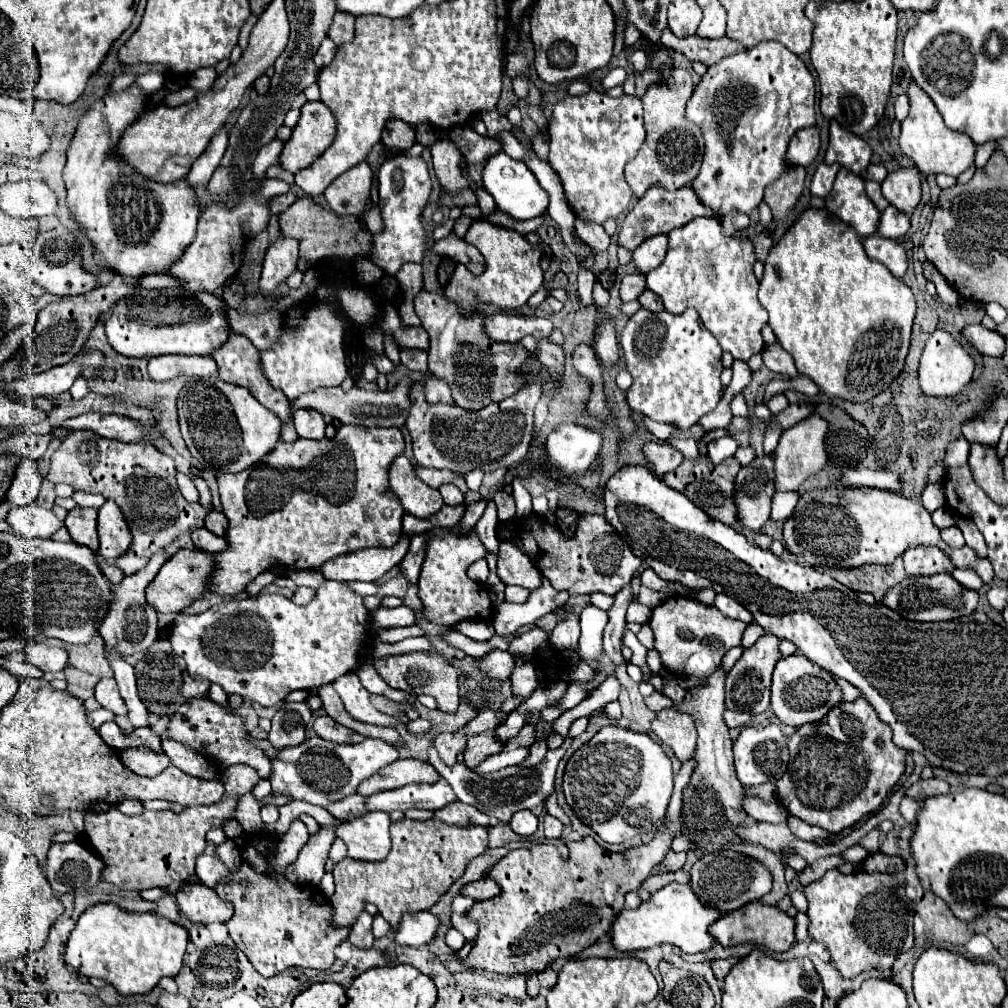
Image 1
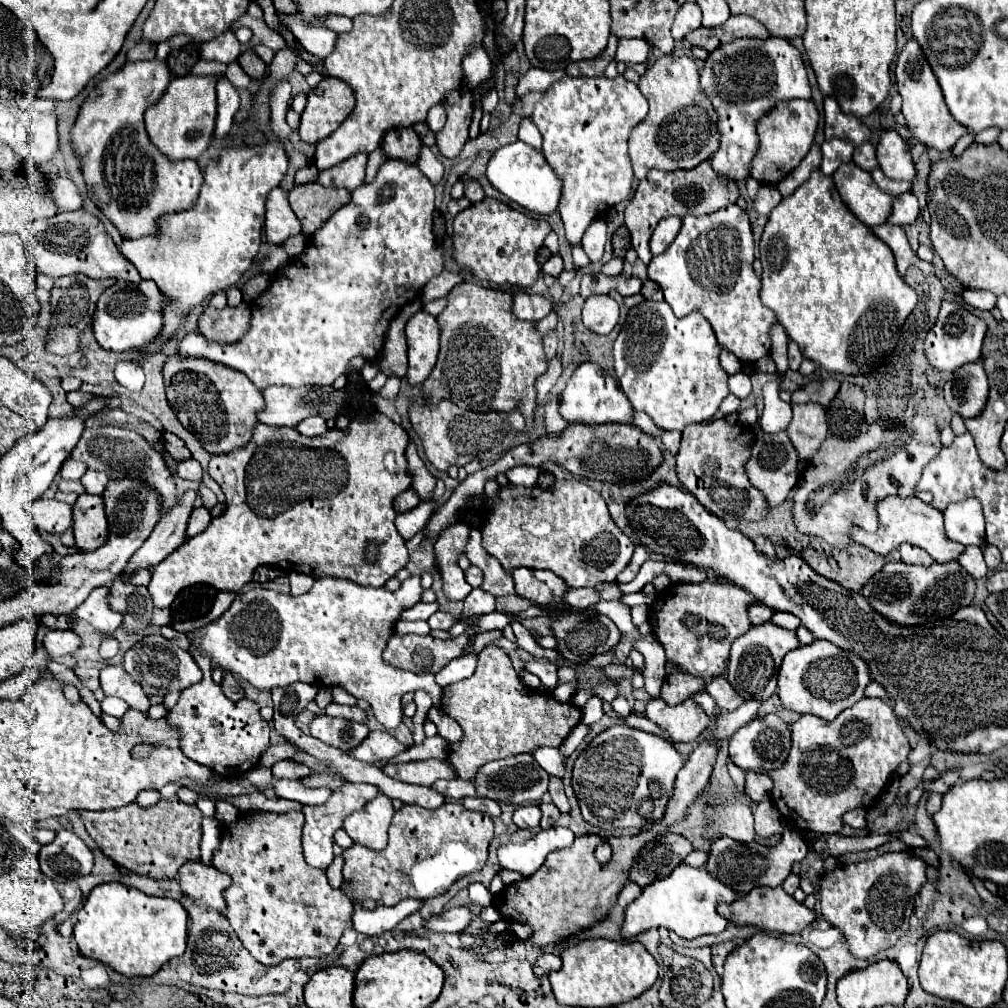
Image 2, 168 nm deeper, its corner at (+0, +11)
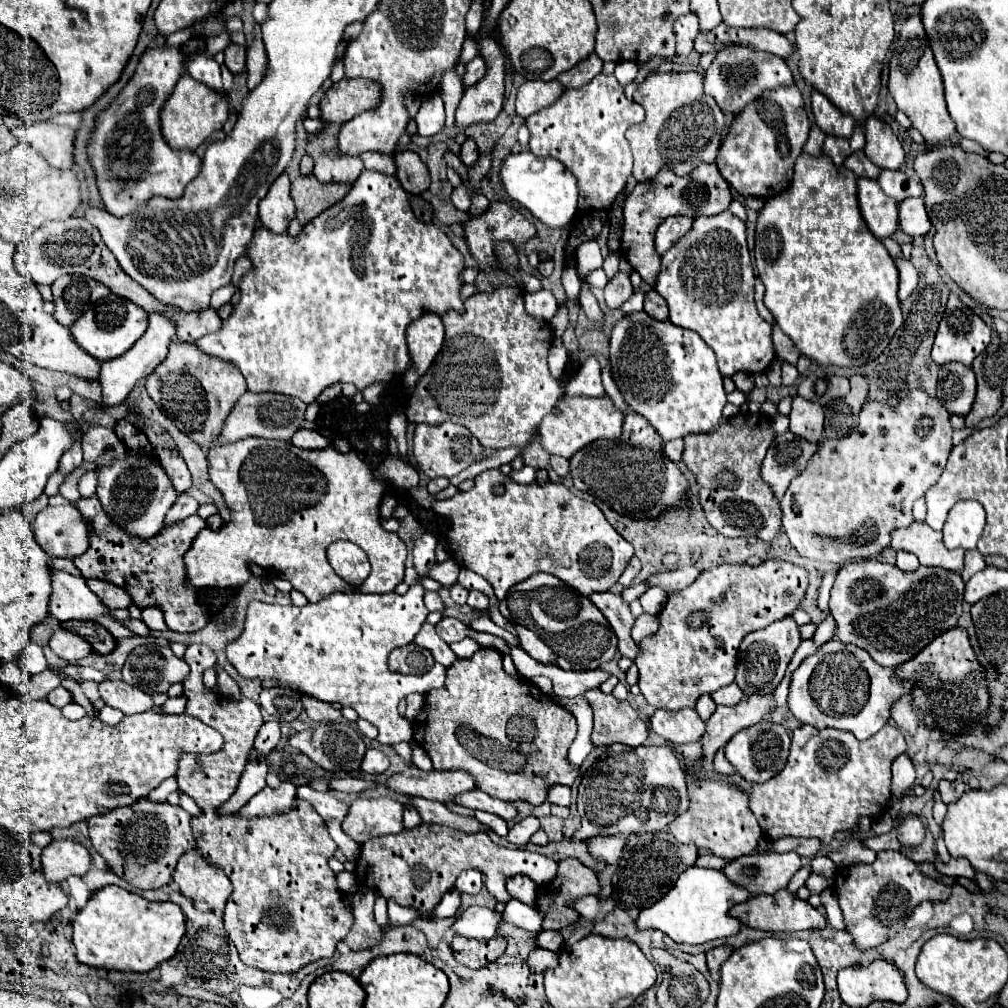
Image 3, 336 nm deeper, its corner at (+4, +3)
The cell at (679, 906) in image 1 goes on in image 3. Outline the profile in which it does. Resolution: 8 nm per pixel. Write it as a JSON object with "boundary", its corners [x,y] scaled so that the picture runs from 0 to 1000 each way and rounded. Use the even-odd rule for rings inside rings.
{"boundary":[[[685,860],[681,862],[671,878],[663,884],[659,892],[655,892],[649,900],[637,902],[631,914],[633,922],[655,922],[671,936],[694,938],[712,930],[724,930],[734,924],[734,914],[724,908],[726,898],[738,896],[744,892],[744,886],[728,878],[716,864],[698,862],[698,860]]]}

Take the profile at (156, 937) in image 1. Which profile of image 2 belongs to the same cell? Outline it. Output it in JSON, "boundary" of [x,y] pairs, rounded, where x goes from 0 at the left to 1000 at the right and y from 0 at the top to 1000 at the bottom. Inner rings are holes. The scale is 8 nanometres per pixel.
{"boundary":[[[103,876],[91,882],[85,896],[75,904],[73,934],[87,951],[109,957],[125,969],[149,969],[185,941],[187,906],[173,892],[143,888],[121,876]]]}

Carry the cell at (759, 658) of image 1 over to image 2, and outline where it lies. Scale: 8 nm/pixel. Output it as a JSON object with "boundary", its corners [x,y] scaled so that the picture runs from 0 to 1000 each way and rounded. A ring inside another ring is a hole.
{"boundary":[[[756,618],[744,622],[736,632],[732,632],[724,646],[724,660],[722,660],[722,678],[728,682],[728,686],[736,693],[750,693],[758,695],[770,686],[770,674],[772,664],[778,654],[778,650],[786,644],[790,644],[794,638],[790,634],[788,626],[776,624],[768,618]]]}

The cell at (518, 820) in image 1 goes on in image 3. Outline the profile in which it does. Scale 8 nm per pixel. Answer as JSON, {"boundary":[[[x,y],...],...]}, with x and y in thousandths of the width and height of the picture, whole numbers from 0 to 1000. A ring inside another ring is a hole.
{"boundary":[[[522,811],[518,814],[514,814],[502,828],[502,832],[510,838],[522,838],[526,834],[526,830],[536,822],[536,816],[532,811]]]}

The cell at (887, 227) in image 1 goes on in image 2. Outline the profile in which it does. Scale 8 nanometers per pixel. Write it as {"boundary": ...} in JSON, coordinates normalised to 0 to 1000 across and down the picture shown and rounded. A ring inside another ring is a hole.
{"boundary":[[[901,189],[901,191],[895,191],[887,197],[887,203],[885,203],[885,211],[881,215],[881,223],[903,223],[909,219],[913,207],[911,207],[911,199],[909,195]]]}

